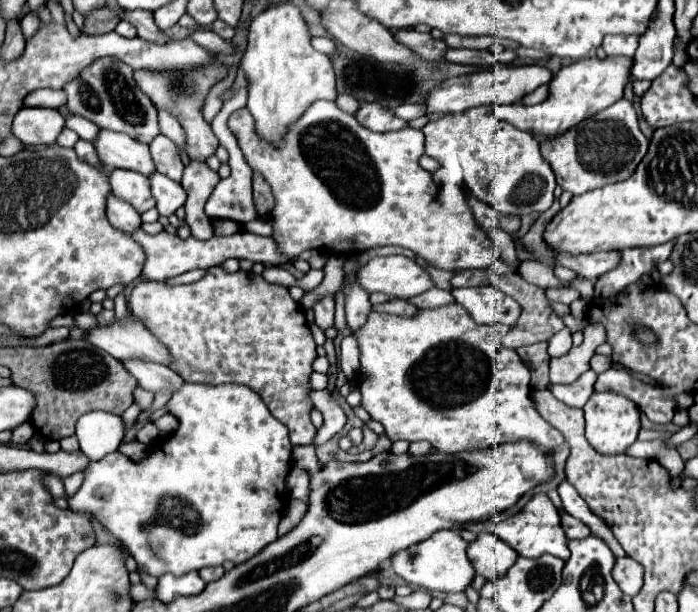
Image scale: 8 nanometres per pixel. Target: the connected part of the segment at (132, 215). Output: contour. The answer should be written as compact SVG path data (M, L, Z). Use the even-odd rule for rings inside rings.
M109 193L109 197L107 197L107 219L113 227L117 227L125 233L133 233L141 225L139 213L131 207L131 203L117 199L113 193Z

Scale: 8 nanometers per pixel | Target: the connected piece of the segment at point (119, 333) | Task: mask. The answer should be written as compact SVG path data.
M113 323L107 327L91 329L87 339L113 355L115 359L143 359L168 366L171 355L165 347L159 343L151 331L147 331L141 323Z

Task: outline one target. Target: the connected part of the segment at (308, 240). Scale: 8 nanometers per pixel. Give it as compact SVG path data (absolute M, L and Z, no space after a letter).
M335 101L311 103L301 119L289 127L279 145L269 143L255 133L255 123L247 109L237 109L229 115L229 129L237 137L249 167L263 175L263 179L271 185L275 197L275 207L271 211L271 237L275 239L277 247L285 251L285 255L297 257L307 249L327 249L337 255L357 255L373 247L399 245L447 271L481 269L499 259L499 247L483 229L475 225L471 211L465 211L465 219L439 217L439 187L433 183L431 173L419 165L425 141L419 129L405 127L401 131L373 133L359 125L353 115L341 111Z

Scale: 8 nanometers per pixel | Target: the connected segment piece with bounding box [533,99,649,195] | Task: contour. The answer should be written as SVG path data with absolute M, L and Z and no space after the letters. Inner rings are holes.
M619 99L611 107L585 119L577 127L571 127L569 131L565 131L565 135L553 139L541 139L537 135L533 137L539 141L541 155L551 163L557 185L573 195L629 179L647 153L649 145L647 137L639 129L637 111L627 99Z

